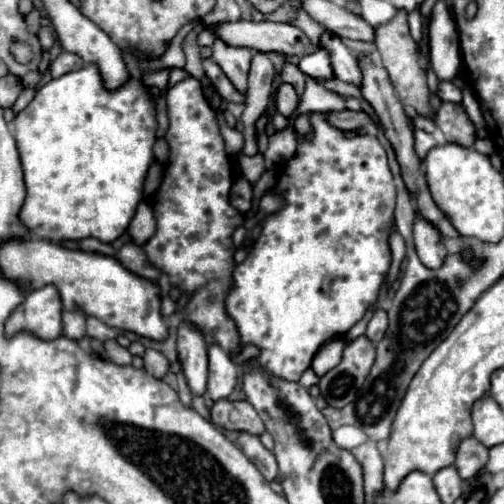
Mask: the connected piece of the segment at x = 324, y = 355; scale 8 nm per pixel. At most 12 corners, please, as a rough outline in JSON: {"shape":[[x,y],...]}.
{"shape":[[341,338],[329,340],[311,368],[323,376],[341,362],[343,344]]}

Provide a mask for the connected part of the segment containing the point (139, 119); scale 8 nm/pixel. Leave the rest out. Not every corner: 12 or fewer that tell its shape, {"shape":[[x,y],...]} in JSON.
{"shape":[[93,64],[15,116],[23,226],[117,240],[153,162],[155,108]]}

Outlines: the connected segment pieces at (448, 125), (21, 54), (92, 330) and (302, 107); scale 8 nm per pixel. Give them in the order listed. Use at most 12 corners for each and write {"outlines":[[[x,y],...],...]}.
{"outlines":[[[443,102],[435,124],[447,142],[471,148],[475,126],[461,104]],[[15,42],[11,52],[19,62],[31,60],[31,48],[25,42]],[[87,318],[87,336],[105,340],[117,332],[101,320]],[[305,76],[295,114],[345,110],[345,102]]]}

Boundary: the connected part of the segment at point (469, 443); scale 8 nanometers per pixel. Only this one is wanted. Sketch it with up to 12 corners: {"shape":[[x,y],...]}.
{"shape":[[465,438],[455,456],[463,480],[473,478],[487,460],[487,448]]}

